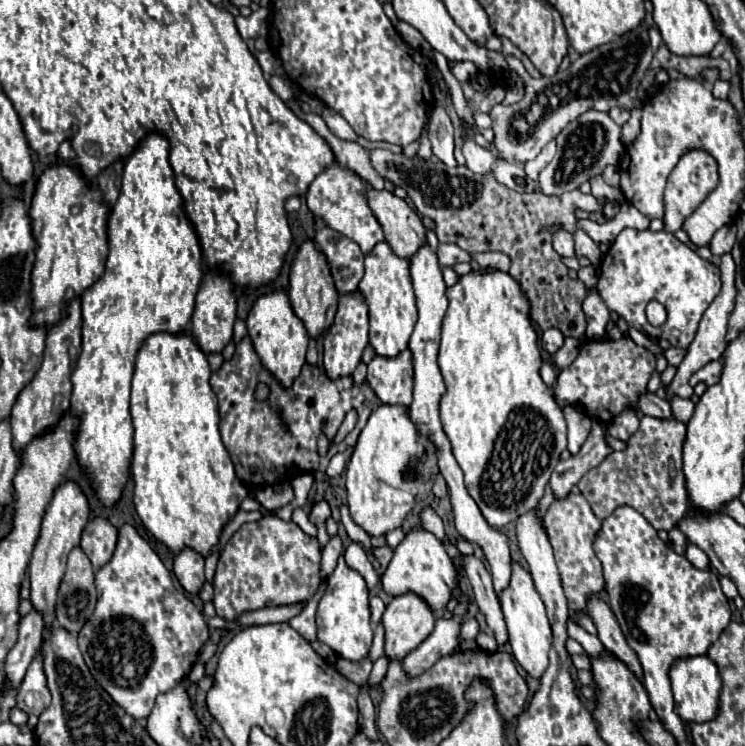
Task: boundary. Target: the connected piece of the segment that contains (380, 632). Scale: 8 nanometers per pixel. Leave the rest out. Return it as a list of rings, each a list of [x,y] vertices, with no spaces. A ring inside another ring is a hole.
[[[378,624],[374,628],[374,644],[372,644],[372,650],[370,650],[370,660],[376,662],[382,654],[384,654],[384,628]]]

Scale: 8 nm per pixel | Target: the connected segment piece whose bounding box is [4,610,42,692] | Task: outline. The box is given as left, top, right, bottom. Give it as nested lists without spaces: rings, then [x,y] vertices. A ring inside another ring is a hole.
[[[34,610],[22,618],[20,630],[18,630],[18,640],[14,648],[8,652],[6,662],[4,662],[4,676],[6,676],[6,692],[8,690],[18,690],[18,686],[24,680],[24,674],[40,648],[40,636],[42,636],[42,618]]]

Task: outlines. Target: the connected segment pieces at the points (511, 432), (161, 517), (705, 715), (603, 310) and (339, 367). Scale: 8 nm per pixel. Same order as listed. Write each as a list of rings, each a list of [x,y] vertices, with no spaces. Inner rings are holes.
[[[476,270],[460,276],[460,282],[446,292],[450,304],[442,322],[442,342],[438,366],[446,382],[446,394],[440,402],[444,432],[452,442],[454,458],[464,470],[464,482],[492,528],[516,522],[522,514],[534,510],[544,496],[552,470],[566,450],[566,422],[548,386],[540,378],[538,336],[530,324],[528,300],[516,280],[498,270]]]
[[[152,334],[144,342],[136,356],[130,412],[134,424],[134,504],[142,524],[172,554],[192,548],[208,558],[220,542],[224,526],[236,516],[240,502],[248,496],[248,490],[236,478],[228,450],[222,444],[218,402],[210,386],[208,360],[190,334]]]
[[[708,656],[700,658],[686,658],[676,660],[670,668],[670,680],[672,680],[672,692],[676,702],[676,712],[682,720],[688,722],[710,722],[720,712],[720,692],[722,692],[722,676],[716,668],[716,664]]]
[[[590,290],[588,296],[584,298],[584,314],[588,320],[588,328],[586,328],[586,336],[590,340],[598,340],[606,334],[606,324],[610,320],[610,310],[606,308],[604,300],[600,298],[600,294],[596,290]]]
[[[360,292],[354,296],[340,296],[338,312],[334,326],[324,336],[324,370],[330,380],[352,376],[356,366],[362,360],[362,352],[368,346],[368,308],[364,306],[364,300],[360,298]]]

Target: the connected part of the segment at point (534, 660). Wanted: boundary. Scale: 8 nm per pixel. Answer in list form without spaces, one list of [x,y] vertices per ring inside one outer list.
[[[512,562],[512,582],[504,594],[498,594],[504,620],[508,626],[508,642],[512,646],[512,656],[514,660],[532,676],[532,678],[542,678],[544,670],[548,668],[548,650],[552,644],[552,630],[550,622],[546,618],[546,608],[544,602],[540,600],[540,594],[534,588],[532,576],[522,570],[516,562]]]

